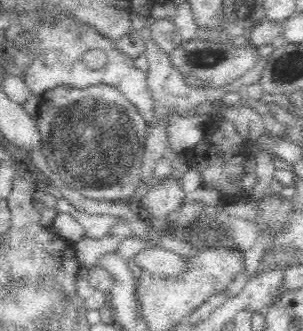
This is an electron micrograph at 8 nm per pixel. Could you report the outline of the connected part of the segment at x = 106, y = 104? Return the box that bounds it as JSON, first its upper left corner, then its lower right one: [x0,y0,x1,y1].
[37,85,147,203]

